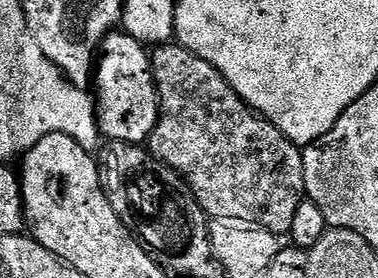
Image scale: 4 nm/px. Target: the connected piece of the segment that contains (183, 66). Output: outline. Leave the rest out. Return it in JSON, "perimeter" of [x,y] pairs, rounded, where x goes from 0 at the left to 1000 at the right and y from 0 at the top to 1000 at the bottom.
{"perimeter":[[[447,151],[415,162],[397,187],[397,241],[407,252],[407,302],[418,317],[418,450],[413,453],[413,468],[402,468],[392,507],[392,540],[402,550],[407,572],[434,583],[447,604],[463,604],[481,629],[484,647],[503,665],[516,727],[529,737],[537,766],[556,791],[638,799],[651,813],[709,827],[738,856],[754,853],[767,838],[772,827],[772,784],[783,784],[783,755],[799,737],[799,723],[810,701],[799,532],[786,518],[775,518],[730,450],[714,442],[714,435],[683,414],[672,392],[656,385],[624,338],[624,324],[614,324],[614,309],[603,309],[598,284],[550,223],[540,223],[540,209],[508,194],[508,180],[484,173],[479,158]]]}

